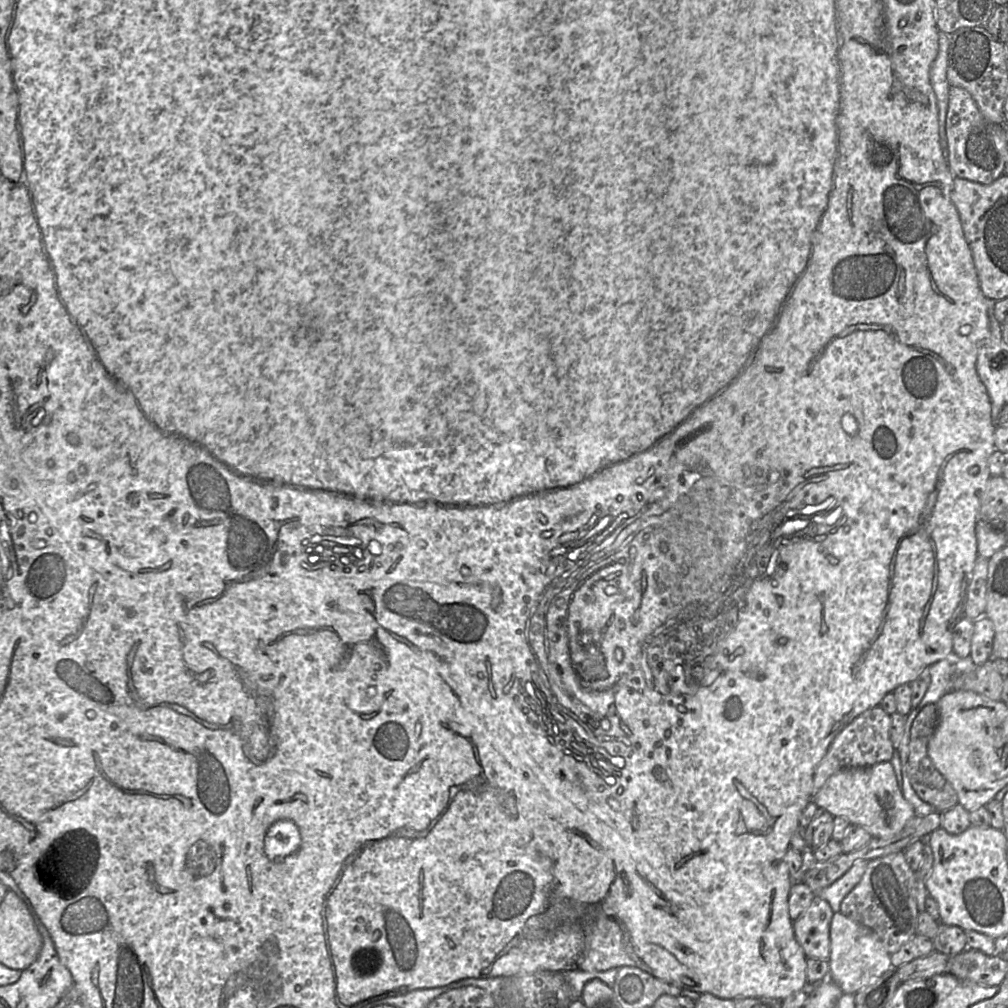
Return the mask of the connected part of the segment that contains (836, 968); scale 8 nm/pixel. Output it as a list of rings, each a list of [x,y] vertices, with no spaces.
[[[841,912],[834,913],[830,923],[829,975],[843,993],[856,994],[873,980],[893,968],[891,954],[871,929],[847,918]]]

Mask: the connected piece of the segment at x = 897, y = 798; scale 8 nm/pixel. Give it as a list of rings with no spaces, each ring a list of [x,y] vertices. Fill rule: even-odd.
[[[890,761],[837,771],[813,794],[813,801],[832,816],[846,818],[850,824],[863,827],[872,837],[877,838],[893,837],[915,816],[912,805],[898,787]]]

